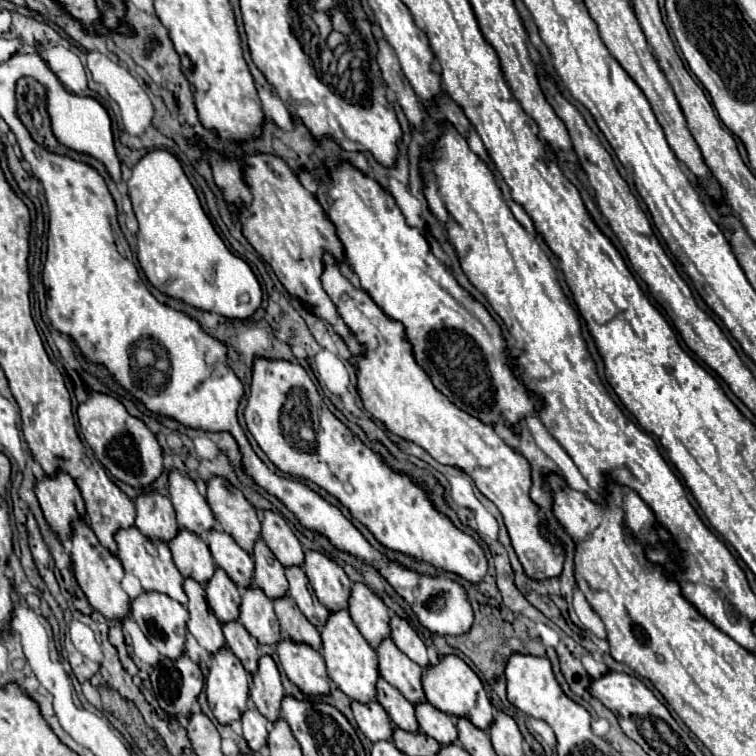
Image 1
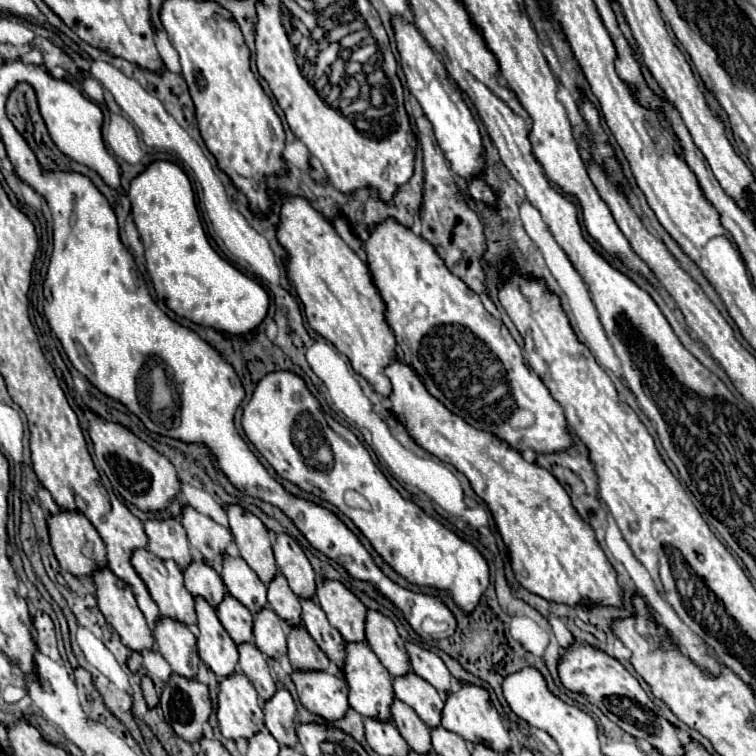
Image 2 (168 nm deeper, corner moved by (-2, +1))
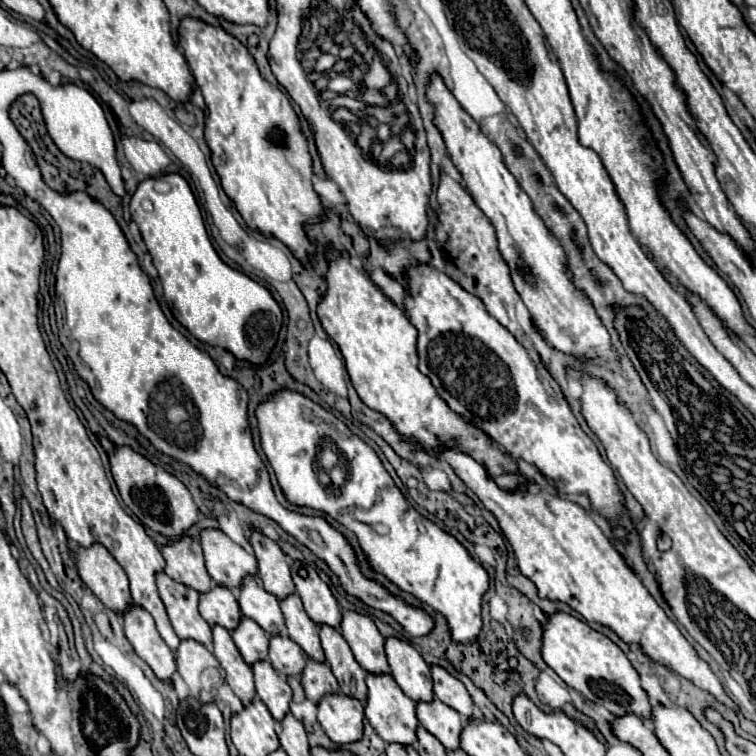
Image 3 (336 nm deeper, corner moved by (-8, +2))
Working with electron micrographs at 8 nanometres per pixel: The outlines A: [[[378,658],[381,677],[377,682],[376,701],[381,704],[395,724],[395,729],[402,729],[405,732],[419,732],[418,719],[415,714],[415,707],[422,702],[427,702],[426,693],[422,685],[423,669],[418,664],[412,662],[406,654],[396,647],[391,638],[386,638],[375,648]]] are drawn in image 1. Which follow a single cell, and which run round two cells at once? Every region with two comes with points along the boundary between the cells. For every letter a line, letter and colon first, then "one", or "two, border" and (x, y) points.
A: two, border (380, 677), (383, 677), (414, 707)

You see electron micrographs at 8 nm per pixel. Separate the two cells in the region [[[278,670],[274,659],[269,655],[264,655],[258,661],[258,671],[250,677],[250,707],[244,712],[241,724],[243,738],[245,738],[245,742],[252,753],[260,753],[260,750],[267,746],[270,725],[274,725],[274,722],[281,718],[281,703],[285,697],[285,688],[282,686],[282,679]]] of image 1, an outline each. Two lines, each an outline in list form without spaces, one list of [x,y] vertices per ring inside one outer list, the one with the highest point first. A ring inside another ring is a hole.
[[[264,655],[258,661],[258,671],[250,677],[250,706],[265,716],[270,725],[281,718],[281,703],[285,697],[285,688],[278,670],[274,659]]]
[[[250,706],[247,709],[242,718],[241,724],[243,729],[243,738],[245,738],[245,742],[249,750],[254,752],[261,752],[264,746],[267,746],[269,731],[270,731],[270,723],[262,716],[256,708]]]

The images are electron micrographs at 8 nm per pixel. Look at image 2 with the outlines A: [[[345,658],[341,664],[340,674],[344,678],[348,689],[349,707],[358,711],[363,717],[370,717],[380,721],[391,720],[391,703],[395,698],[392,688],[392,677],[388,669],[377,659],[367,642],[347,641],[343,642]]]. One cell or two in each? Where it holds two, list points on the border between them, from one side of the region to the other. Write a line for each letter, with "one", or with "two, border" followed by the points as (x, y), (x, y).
A: one

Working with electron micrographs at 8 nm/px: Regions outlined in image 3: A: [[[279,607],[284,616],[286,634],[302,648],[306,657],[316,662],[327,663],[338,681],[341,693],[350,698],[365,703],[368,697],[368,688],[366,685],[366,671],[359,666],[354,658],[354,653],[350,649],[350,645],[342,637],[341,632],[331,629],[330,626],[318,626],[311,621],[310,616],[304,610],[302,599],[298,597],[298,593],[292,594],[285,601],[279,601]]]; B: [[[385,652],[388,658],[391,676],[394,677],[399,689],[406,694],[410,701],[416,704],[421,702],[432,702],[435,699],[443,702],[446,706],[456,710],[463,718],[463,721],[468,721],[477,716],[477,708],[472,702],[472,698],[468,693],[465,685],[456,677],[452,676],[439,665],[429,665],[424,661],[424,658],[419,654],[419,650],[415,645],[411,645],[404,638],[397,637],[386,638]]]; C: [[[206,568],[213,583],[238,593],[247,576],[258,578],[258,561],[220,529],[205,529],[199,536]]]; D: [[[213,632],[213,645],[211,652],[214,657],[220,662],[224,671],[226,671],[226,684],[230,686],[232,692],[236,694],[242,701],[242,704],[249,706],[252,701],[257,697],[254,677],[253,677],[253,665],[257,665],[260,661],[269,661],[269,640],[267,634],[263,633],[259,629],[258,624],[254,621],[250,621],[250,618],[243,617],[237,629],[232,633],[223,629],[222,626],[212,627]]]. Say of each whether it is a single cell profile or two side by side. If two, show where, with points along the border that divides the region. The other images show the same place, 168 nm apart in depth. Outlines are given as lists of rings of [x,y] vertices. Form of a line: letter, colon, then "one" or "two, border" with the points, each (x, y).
A: two, border (319, 627), (318, 636), (325, 662)
B: two, border (431, 666), (432, 689), (435, 698)
C: one
D: two, border (231, 633), (231, 639), (241, 658), (250, 667)

